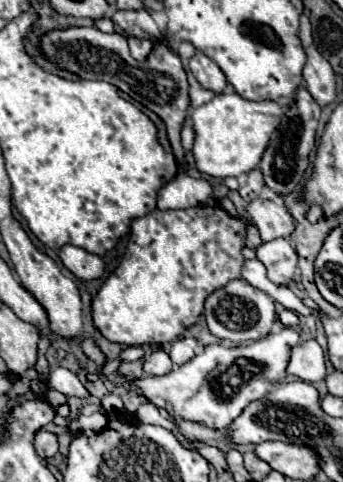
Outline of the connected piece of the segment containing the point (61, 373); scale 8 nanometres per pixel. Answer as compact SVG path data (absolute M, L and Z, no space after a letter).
M55 368L49 372L47 378L43 376L37 376L37 380L43 380L43 386L45 390L57 390L61 394L65 394L67 398L69 396L77 396L77 398L89 398L89 392L87 388L79 382L79 378L69 372L67 368Z

